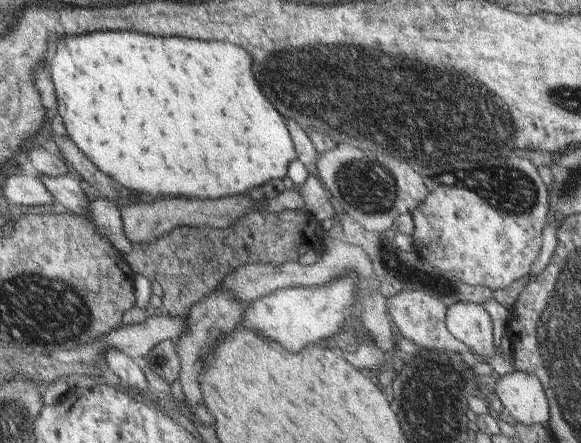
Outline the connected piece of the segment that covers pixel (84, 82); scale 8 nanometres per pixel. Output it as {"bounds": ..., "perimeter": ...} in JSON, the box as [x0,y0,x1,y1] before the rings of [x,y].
{"bounds":[50,32,296,200],"perimeter":[[[96,32],[88,36],[62,38],[58,42],[56,56],[50,60],[50,70],[54,86],[58,88],[60,114],[70,132],[68,137],[103,173],[130,191],[136,190],[142,194],[155,196],[154,200],[166,197],[214,200],[246,195],[253,188],[266,184],[272,178],[284,178],[290,162],[296,158],[296,151],[292,148],[290,136],[286,132],[280,114],[268,104],[268,100],[264,100],[265,96],[260,94],[250,74],[248,54],[242,48],[232,46],[228,42],[200,42],[178,36],[154,38],[136,32]]]}

